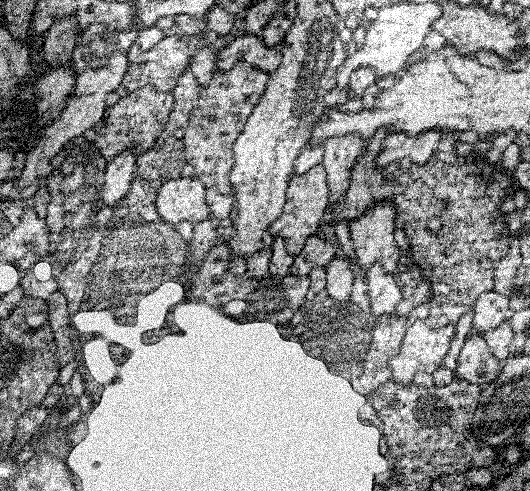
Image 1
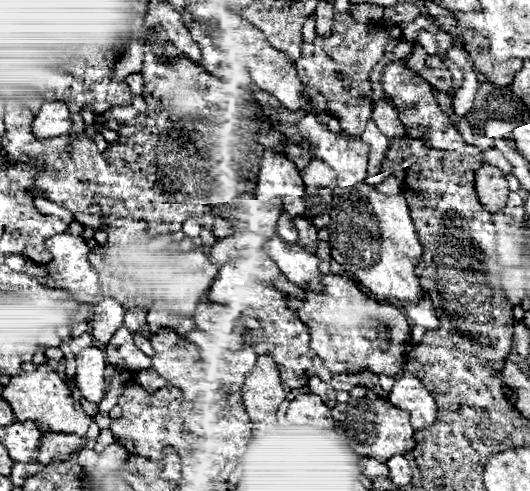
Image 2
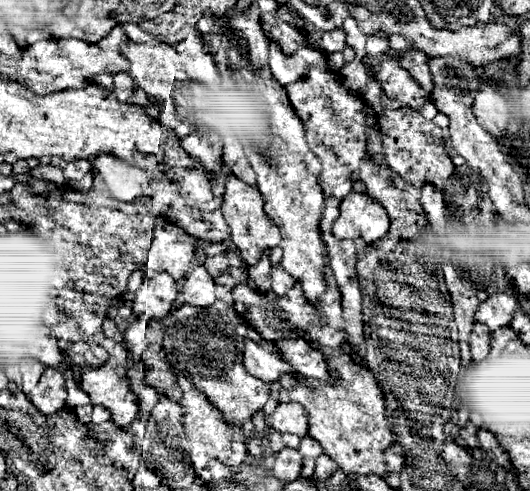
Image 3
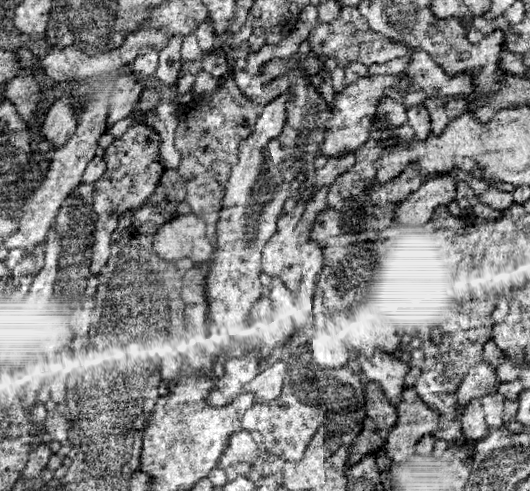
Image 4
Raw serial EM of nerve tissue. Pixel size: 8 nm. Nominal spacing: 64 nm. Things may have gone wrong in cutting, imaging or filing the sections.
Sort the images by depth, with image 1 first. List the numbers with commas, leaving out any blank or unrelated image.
1, 3, 4, 2

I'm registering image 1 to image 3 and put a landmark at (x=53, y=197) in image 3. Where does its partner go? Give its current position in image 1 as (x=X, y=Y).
(x=488, y=165)

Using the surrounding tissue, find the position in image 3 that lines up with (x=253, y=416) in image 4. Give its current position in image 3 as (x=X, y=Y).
(x=274, y=388)

